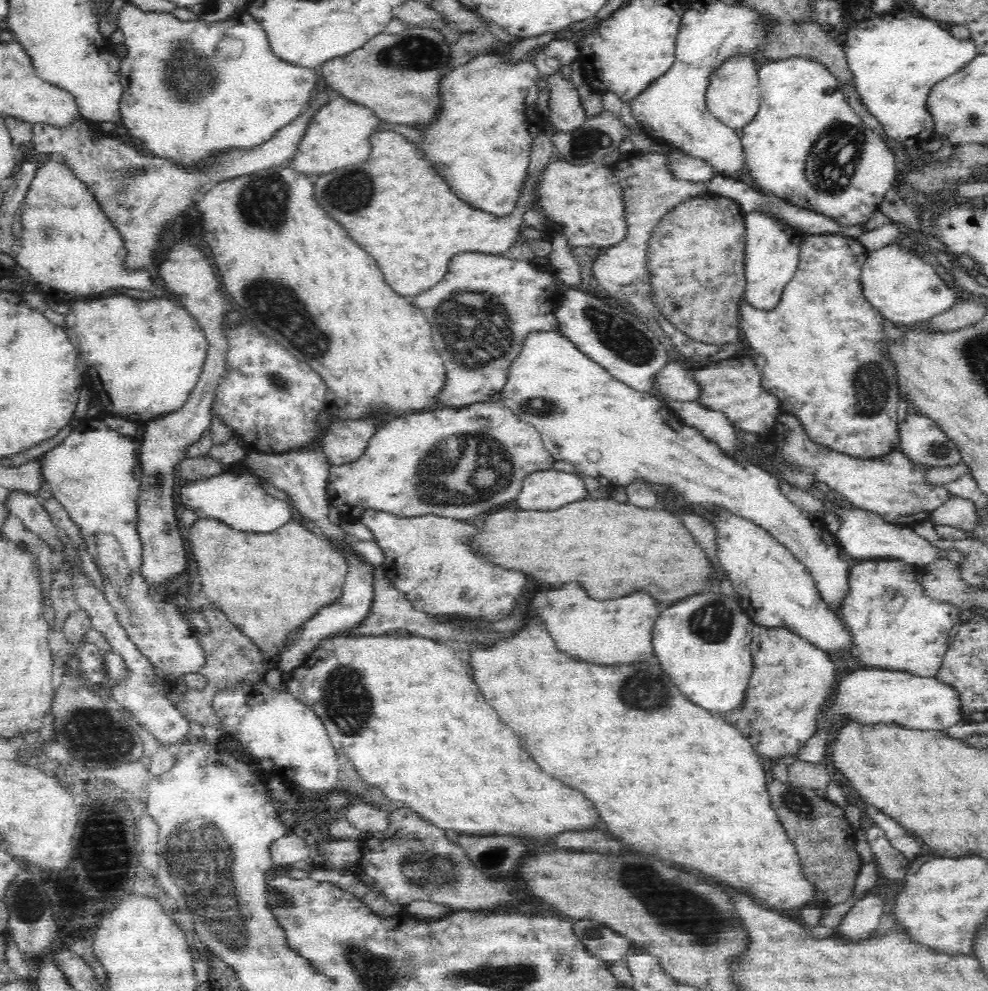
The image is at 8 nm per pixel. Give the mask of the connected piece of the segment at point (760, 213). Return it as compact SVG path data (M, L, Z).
M758 208L745 213L745 229L745 299L760 310L772 310L779 304L786 285L794 278L799 267L800 251L810 234L800 232L770 212Z

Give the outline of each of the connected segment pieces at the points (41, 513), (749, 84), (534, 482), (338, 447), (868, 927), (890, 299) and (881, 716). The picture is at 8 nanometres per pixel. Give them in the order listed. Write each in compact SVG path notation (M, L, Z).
M11 490L4 500L4 505L8 507L8 512L18 516L23 525L35 532L48 546L62 551L67 541L58 537L57 532L60 528L55 525L38 496L28 494L23 490Z
M732 57L712 76L706 91L707 109L722 124L733 128L744 128L754 120L761 104L761 92L758 86L758 66L750 58Z
M541 470L529 474L513 504L524 510L558 510L560 506L588 498L584 476L578 473Z
M377 415L356 420L334 419L323 440L323 451L334 466L342 466L358 460L364 454L376 432Z
M868 893L862 900L852 906L838 927L842 938L856 940L856 938L868 938L880 925L880 919L884 912L884 898L879 894Z
M890 243L880 250L867 253L862 267L861 287L866 300L895 326L912 327L926 323L952 308L956 303L955 291L960 291L946 286L928 262L910 252L898 243Z
M863 669L845 676L836 686L832 701L825 708L817 724L817 732L797 754L797 760L822 763L828 758L830 732L844 720L855 720L862 724L894 722L914 730L946 730L962 720L959 692L953 686L942 682L937 676L916 676L905 670Z

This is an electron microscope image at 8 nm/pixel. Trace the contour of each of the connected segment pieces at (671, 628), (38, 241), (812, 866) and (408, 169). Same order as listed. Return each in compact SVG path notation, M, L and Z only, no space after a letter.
M702 591L661 612L653 630L653 647L663 671L692 703L724 714L742 706L753 671L751 642L755 622L737 598Z
M49 160L37 170L28 194L24 198L24 210L19 218L19 253L15 260L19 266L30 272L33 280L41 287L42 294L53 303L70 304L83 297L98 296L113 288L134 288L149 290L155 296L174 300L173 295L152 282L146 268L135 268L127 264L127 248L118 228L102 212L95 194L74 174L65 162Z
M790 780L768 781L767 792L770 805L800 858L802 875L814 884L816 894L812 898L812 906L821 909L847 906L848 898L857 887L863 863L855 848L857 830L847 821L843 808L820 798L814 790L794 785Z
M547 121L545 130L533 142L526 181L516 202L516 210L508 216L494 216L466 204L465 200L458 200L458 196L450 190L450 186L440 178L438 170L428 160L424 160L420 152L421 147L412 144L411 141L408 142L406 137L392 129L376 131L371 136L371 153L366 160L316 176L316 200L378 262L380 270L386 276L386 282L406 300L413 302L422 291L432 288L438 284L438 280L442 280L442 276L449 271L450 261L457 254L487 252L503 255L523 240L521 230L525 225L524 213L535 207L538 197L536 189L542 181L545 168L550 164L550 157L556 153L552 144L554 133L552 125Z

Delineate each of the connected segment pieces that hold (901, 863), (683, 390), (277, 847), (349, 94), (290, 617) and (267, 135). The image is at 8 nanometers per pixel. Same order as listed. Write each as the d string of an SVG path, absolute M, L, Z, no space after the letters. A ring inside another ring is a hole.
M874 826L865 830L865 836L873 851L873 859L880 873L892 880L904 879L911 864L899 851L892 847L882 828Z
M670 361L656 378L657 392L663 398L672 400L698 400L702 394L701 386L694 381L693 372L684 368L684 363Z
M286 834L270 845L270 853L276 868L282 871L300 860L306 860L310 850L304 836Z
M408 26L400 34L380 33L362 48L322 65L324 88L375 112L380 120L409 126L430 124L441 113L441 78L448 74L451 46L435 28Z
M198 516L192 526L190 526L189 532L188 548L190 552L193 552L193 555L196 556L196 560L200 560L197 569L200 578L202 578L202 595L200 599L209 602L214 608L222 611L226 615L226 618L242 631L242 634L250 637L258 645L258 648L260 648L264 654L264 658L278 656L280 650L282 650L282 646L284 646L284 638L286 638L288 632L296 630L296 628L298 628L300 624L304 624L310 616L316 615L316 612L318 612L320 608L332 604L338 596L342 594L348 572L347 560L330 544L328 538L318 537L316 533L310 531L300 520L289 520L286 524L282 524L280 528L272 530L272 532L246 532L245 530L235 530L235 528L227 526L227 524L221 520L216 520L209 516Z
M127 2L118 12L118 26L122 28L128 53L120 63L120 80L122 85L122 96L120 102L121 120L125 124L131 137L142 141L145 150L152 156L169 158L179 162L183 166L196 166L204 162L206 158L214 156L220 150L226 148L254 148L258 144L270 140L280 128L290 124L298 115L308 108L312 96L321 88L318 77L312 68L294 66L281 58L278 58L271 49L268 35L262 25L247 11L234 14L232 17L218 22L208 21L183 21L170 13L148 13L138 9L136 5ZM232 38L238 40L236 46L240 46L238 56L230 56L230 44Z

